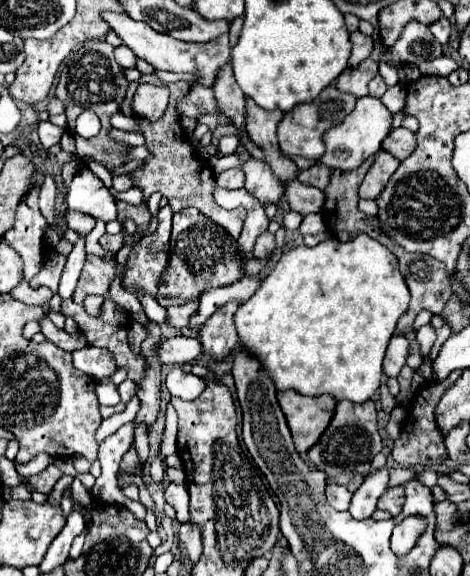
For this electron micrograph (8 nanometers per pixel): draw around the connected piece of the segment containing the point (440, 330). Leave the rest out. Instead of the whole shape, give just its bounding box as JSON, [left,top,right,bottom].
[429,316,451,360]

